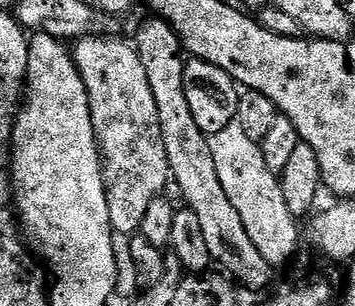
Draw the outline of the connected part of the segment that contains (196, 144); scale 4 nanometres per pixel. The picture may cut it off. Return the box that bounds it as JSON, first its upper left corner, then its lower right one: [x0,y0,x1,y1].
[133,16,272,289]

